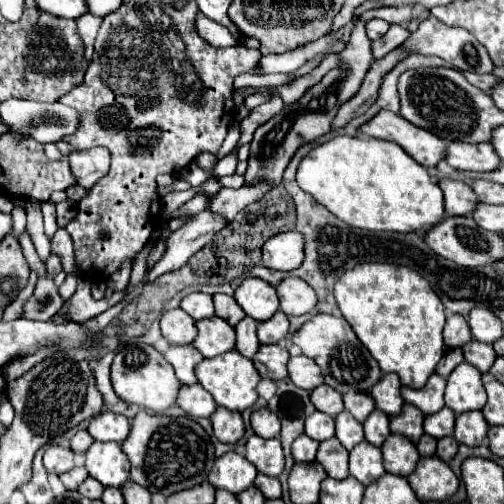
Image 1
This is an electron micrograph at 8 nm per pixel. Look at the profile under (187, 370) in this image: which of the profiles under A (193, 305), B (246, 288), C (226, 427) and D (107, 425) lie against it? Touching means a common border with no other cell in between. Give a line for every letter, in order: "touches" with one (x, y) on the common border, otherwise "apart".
A: apart
B: apart
C: apart
D: apart

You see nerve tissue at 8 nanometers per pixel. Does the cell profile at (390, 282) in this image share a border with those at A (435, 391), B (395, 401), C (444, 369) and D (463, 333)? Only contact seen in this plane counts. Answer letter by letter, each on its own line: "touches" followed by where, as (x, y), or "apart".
A: touches (415, 387)
B: touches (397, 374)
C: touches (440, 360)
D: touches (442, 332)

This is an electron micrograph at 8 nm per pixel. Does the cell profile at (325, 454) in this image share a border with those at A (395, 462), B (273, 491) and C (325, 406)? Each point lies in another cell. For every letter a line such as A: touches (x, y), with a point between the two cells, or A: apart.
A: apart
B: apart
C: apart

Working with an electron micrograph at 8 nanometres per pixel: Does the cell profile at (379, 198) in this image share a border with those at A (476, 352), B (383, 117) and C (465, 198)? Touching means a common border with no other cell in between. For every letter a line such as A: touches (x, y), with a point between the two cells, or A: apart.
A: apart
B: touches (398, 145)
C: touches (443, 197)

